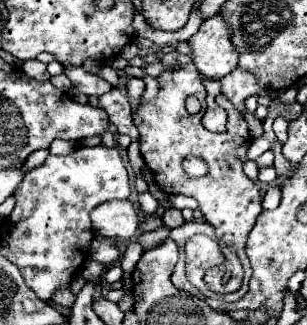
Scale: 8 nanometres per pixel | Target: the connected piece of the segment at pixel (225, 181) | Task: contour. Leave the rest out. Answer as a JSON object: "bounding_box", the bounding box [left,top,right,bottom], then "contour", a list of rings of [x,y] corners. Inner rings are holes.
{"bounding_box":[133,64,263,302],"contour":[[[193,64],[161,72],[157,76],[157,84],[159,84],[157,96],[151,102],[141,100],[133,112],[133,122],[139,130],[141,156],[143,156],[145,164],[151,168],[157,186],[165,194],[171,194],[171,192],[185,194],[185,196],[193,196],[199,202],[199,210],[203,212],[203,218],[215,228],[217,238],[221,238],[221,242],[225,242],[229,246],[229,250],[241,258],[241,264],[245,268],[243,286],[233,294],[215,294],[209,288],[205,288],[205,282],[191,282],[191,284],[195,288],[199,288],[209,298],[223,300],[223,302],[237,302],[247,292],[247,284],[251,278],[251,264],[245,254],[245,242],[247,242],[251,228],[257,222],[257,216],[263,210],[257,184],[243,174],[243,164],[247,162],[247,150],[251,144],[251,134],[247,130],[247,122],[233,106],[229,106],[229,100],[225,100],[225,96],[217,96],[217,104],[223,106],[227,112],[227,130],[221,134],[213,134],[203,128],[201,116],[207,108],[207,104],[205,104],[207,92],[205,92],[205,88],[201,84],[201,76],[199,76],[197,68],[193,68]],[[187,96],[195,96],[201,102],[203,108],[199,114],[193,114],[193,116],[187,114],[187,110],[185,110]],[[187,156],[203,158],[209,164],[209,172],[199,180],[191,180],[181,168],[181,162]]]}

